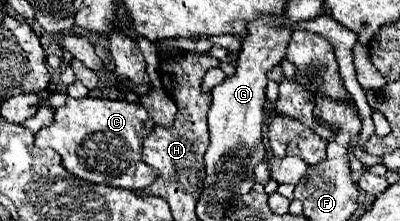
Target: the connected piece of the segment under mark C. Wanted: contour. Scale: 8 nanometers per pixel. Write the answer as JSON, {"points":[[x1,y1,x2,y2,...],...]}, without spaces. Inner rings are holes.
{"points":[[83,97,69,99,55,111,55,121,35,133,37,147,51,147,63,157,67,171,89,183,117,185,123,189,145,189,157,179,157,169,149,167,143,157,143,137,153,131,155,123,149,119,141,101,129,103,125,99]]}

